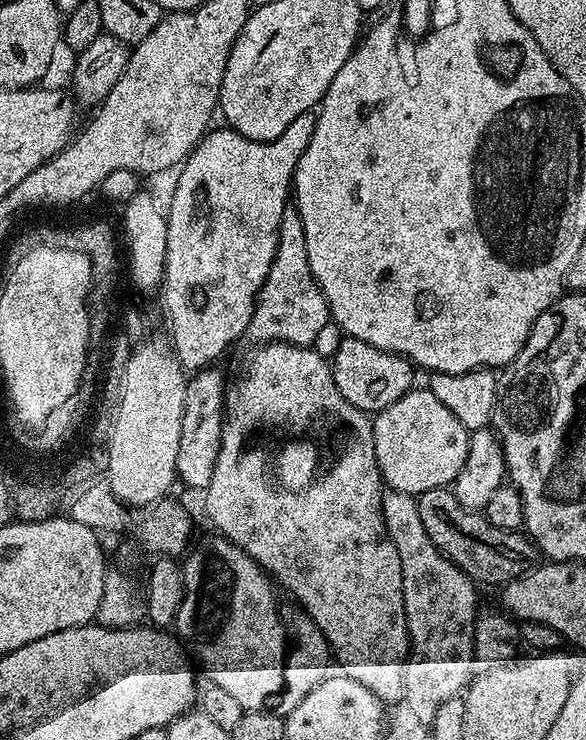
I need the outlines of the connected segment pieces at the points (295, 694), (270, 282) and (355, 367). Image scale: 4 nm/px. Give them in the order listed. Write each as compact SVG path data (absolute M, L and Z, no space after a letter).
M219 534L211 535L197 546L196 552L194 548L183 557L184 597L176 614L175 635L185 645L190 646L191 655L200 659L209 678L237 704L237 709L288 716L290 710L294 710L294 706L298 706L298 702L302 702L302 698L306 698L306 694L314 690L314 686L321 684L330 675L328 641L307 615L300 614L293 624L284 624L279 610L276 609L277 589L269 573L232 540Z
M289 206L282 214L274 262L256 299L256 309L248 323L247 335L253 336L256 342L280 341L312 346L329 324L328 303L306 258L306 234L302 230L302 218L295 207Z
M344 336L341 341L336 353L330 356L334 382L342 398L346 398L346 402L353 404L358 411L375 414L412 391L414 368L404 357L386 350L378 350L366 342L355 340L353 336Z

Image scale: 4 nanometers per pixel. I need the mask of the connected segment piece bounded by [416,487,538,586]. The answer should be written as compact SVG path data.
M451 487L426 490L416 497L416 505L422 526L426 526L426 534L430 534L430 542L477 585L503 586L537 567L538 549L523 531L507 532L489 522L483 511L460 507Z

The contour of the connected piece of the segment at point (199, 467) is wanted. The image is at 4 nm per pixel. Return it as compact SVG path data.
M216 366L202 368L184 386L186 402L182 410L182 438L178 438L176 475L179 483L188 488L207 490L214 474L226 419L226 386L224 390L224 376L218 369Z

